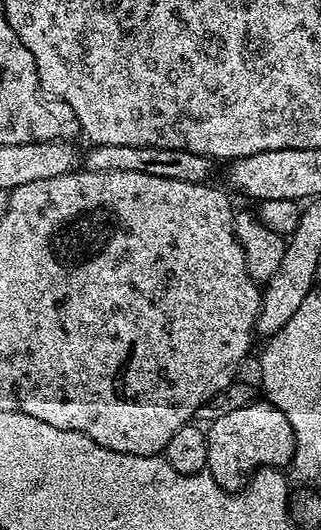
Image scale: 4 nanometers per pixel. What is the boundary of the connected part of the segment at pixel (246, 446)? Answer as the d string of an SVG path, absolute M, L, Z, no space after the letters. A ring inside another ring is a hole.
M255 400L244 408L236 408L236 412L228 412L228 416L220 416L220 420L209 423L205 432L208 440L206 470L220 488L231 492L241 490L255 470L289 467L294 456L294 433L288 424L288 416L284 416L284 412L277 410L269 400Z

